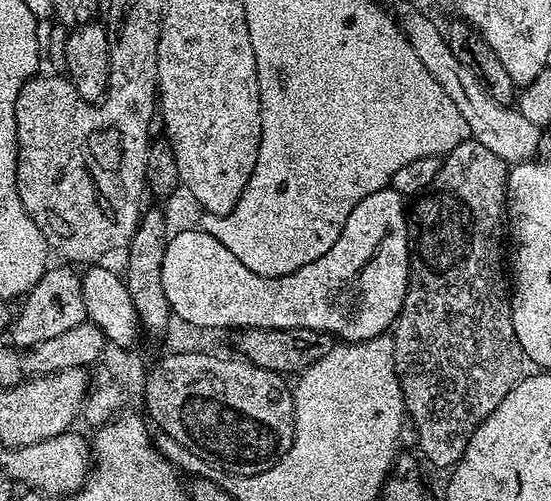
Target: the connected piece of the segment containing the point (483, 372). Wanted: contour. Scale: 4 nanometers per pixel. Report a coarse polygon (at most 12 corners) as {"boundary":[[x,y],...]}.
{"boundary":[[467,138],[412,208],[405,415],[453,469],[524,375],[508,164]]}

